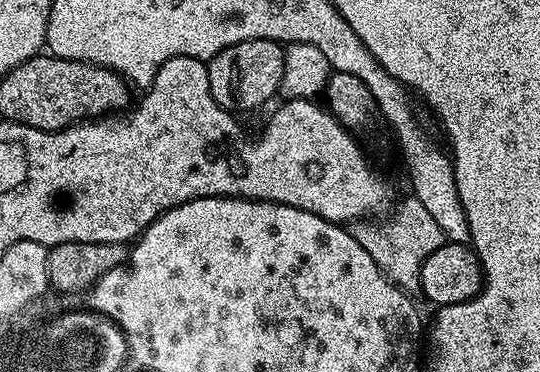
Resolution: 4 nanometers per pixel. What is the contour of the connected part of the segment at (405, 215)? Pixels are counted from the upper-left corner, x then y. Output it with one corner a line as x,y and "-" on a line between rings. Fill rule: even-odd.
408,198
389,215
379,222
356,222
350,228
352,237
359,242
374,258
374,262
381,268
396,287
403,289
409,294
420,290
420,271
430,258
430,254
439,252
446,242
442,230
437,222
415,198
-
400,208
400,209
399,209

